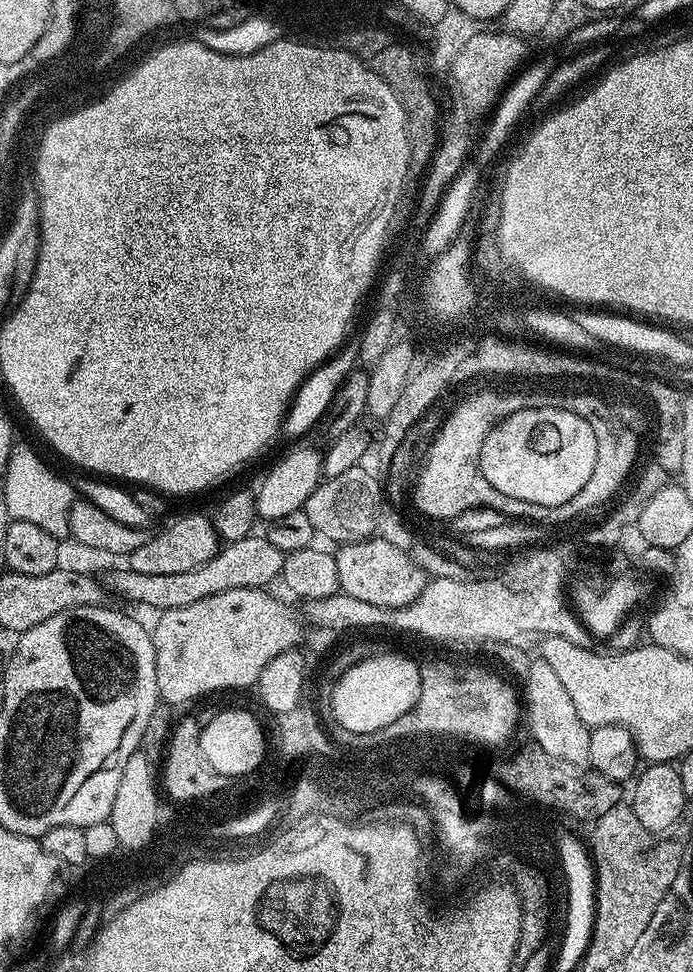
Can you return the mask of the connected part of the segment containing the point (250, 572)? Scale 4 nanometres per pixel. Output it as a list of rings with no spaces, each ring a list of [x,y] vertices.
[[[253,534],[225,543],[217,551],[210,562],[202,562],[202,566],[194,566],[194,570],[186,570],[183,574],[138,574],[130,570],[127,566],[116,568],[108,577],[103,577],[102,583],[109,593],[116,596],[125,596],[128,600],[133,600],[136,604],[145,604],[148,608],[156,608],[160,612],[174,610],[178,606],[190,606],[190,602],[202,602],[202,598],[210,598],[210,594],[222,594],[226,590],[238,590],[239,588],[263,588],[269,587],[271,580],[275,581],[280,575],[284,565],[286,553],[278,550],[278,546],[273,546],[264,534]]]

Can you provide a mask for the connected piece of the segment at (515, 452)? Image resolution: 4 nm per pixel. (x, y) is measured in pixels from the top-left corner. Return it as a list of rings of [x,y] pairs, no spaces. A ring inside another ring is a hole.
[[[523,408],[510,414],[490,430],[486,442],[482,442],[480,451],[480,472],[502,494],[518,498],[522,502],[538,503],[551,510],[574,498],[593,473],[597,457],[597,443],[590,422],[570,410],[562,409],[528,409]]]

